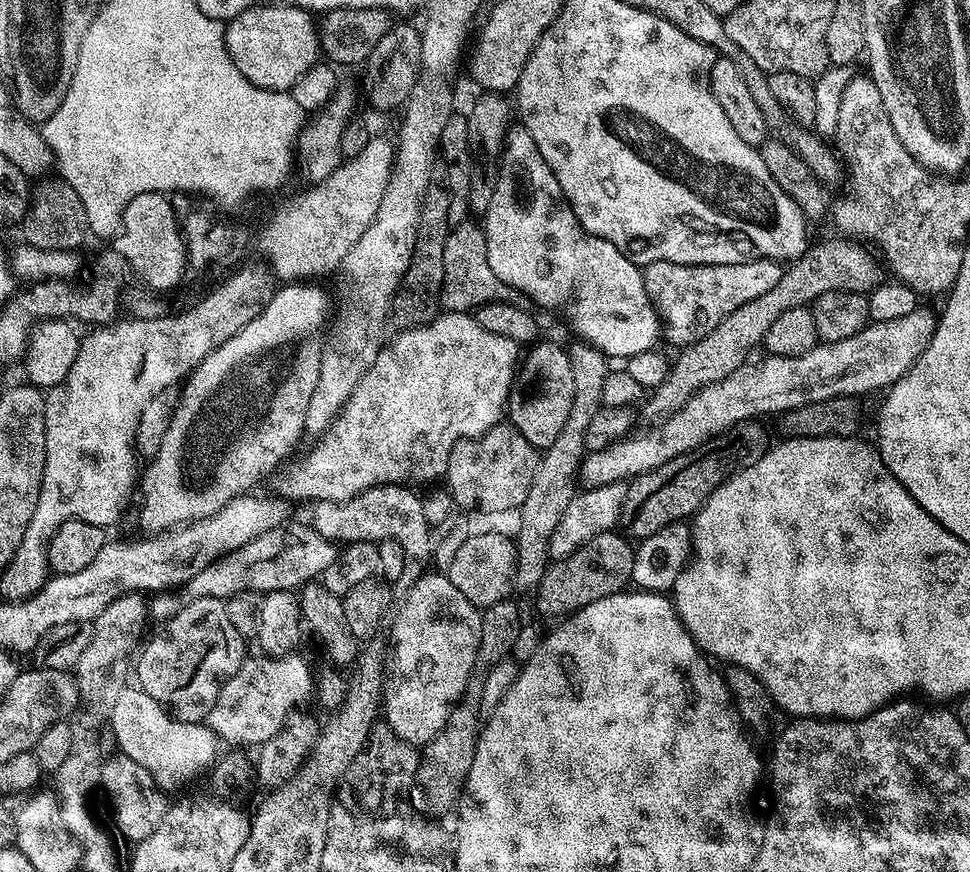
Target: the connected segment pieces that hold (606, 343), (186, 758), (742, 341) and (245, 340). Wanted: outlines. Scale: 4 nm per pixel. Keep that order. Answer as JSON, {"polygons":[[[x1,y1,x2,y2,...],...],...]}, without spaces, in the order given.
{"polygons":[[[519,122,513,124,507,129,504,135,503,147,498,153,498,167,495,169,492,181,490,206,482,213,482,227,486,234,486,258,490,262,490,270,494,270,494,274,498,274,498,278,502,278,502,282,506,282,506,286,514,286,514,290,518,290,522,295,531,298,537,309,549,308,552,312,561,312,568,319,569,326,580,335,577,337,583,343,590,344,598,351,603,352,605,357,620,356,619,358,627,358,634,354,642,354,651,348,656,348,658,344,656,339,659,341,662,336,662,325,656,314,656,308,653,307,646,294,641,265,634,263,630,258,626,258,626,254,622,254,622,250,618,250,618,246,614,246,597,236,591,236,587,232,578,222,574,210,562,194,562,186,558,186,558,178,554,178,546,158,542,158,542,154,538,150,534,138,530,138,530,130,526,130,523,124]],[[115,683,111,689,114,709,108,726,120,746,119,751,151,774,161,791,183,789,196,774,206,769,220,746,216,733,203,723,186,723,177,719,157,699,131,683]],[[852,238,839,239,824,240,821,244,813,243,803,256,791,261,784,268,782,278,778,278,776,285,766,290,766,294,758,294,758,298,746,302,746,306,738,306,738,310,734,310,734,314,714,326,710,334,687,345,681,351,684,353,677,360,671,361,666,382,651,389,642,408,656,416,652,418,663,418,682,408,702,386,734,374,734,370,749,363,753,355,751,352,763,345,770,326,774,326,774,322,778,322,778,318,782,318,786,310,811,305,813,300,827,292,871,292,882,280,879,262,864,249,866,247,863,243]],[[288,282,277,287,272,293,270,302,234,338,226,338,222,346,218,346,210,355,203,360,200,365,192,371,191,376,183,381,182,391,176,401,176,409,172,411,172,421,166,430,166,438,162,440,162,446,156,456,151,457,148,469,142,472,142,488,144,484,144,510,140,514,140,524,149,533,155,534,165,530,171,530,179,526,191,524,195,520,201,520,206,516,212,516,222,506,229,504,238,496,247,496,253,491,252,488,260,480,260,475,264,471,275,469,289,455,288,451,295,446,300,435,306,432,304,423,306,422,306,410,310,410,310,398,314,395,314,390,318,386,318,370,320,369,320,359,324,342,322,337,326,332,326,321,330,316,330,296,320,288,315,288,312,282]]]}

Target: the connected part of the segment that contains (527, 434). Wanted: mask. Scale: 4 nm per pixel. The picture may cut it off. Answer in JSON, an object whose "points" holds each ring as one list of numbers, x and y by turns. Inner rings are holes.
{"points":[[537,342,527,349,519,365,512,389,508,395,507,419,513,428,538,450,550,447,554,438,562,434,570,406,574,402,574,374,570,371,570,358,563,347]]}

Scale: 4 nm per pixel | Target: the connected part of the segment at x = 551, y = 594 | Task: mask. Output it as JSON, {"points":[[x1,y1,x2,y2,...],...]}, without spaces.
{"points":[[619,531,598,534,590,538,590,542,574,550,574,554,549,563,535,593,536,600,546,615,567,617,590,602,598,602,598,598,625,591,632,584,635,557,633,545]]}

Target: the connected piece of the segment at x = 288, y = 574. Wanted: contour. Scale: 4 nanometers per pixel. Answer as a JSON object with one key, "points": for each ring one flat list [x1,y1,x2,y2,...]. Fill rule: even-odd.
{"points":[[285,522,276,528,266,530,258,534,258,538,243,544,238,550,213,560,210,566,206,566,206,570,194,574,194,578,190,578,188,583,183,585,183,598,176,596,180,594,173,594,168,590,153,595,150,600,151,619,167,622,189,600,214,598,225,601,229,596,243,592,253,594,290,592,323,577,326,566,334,562,338,551,337,545,333,541,322,538,322,534,312,529,311,523,292,523]]}

